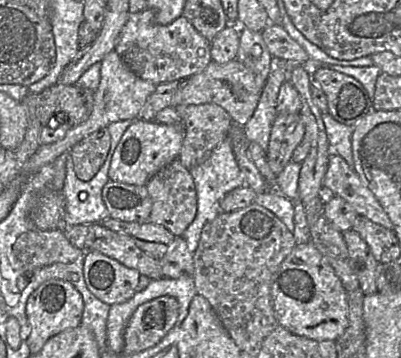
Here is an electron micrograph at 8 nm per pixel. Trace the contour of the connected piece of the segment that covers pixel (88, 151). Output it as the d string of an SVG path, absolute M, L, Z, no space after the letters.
M102 128L79 141L70 150L73 169L82 181L92 179L104 164L110 150L111 136Z

